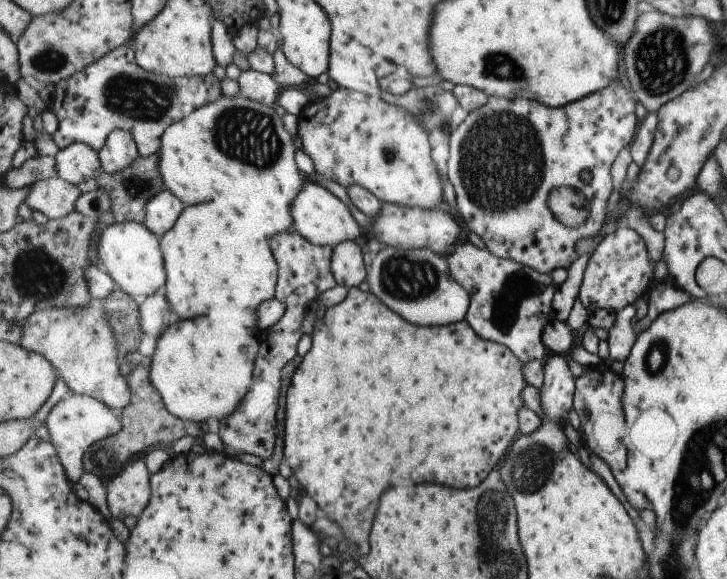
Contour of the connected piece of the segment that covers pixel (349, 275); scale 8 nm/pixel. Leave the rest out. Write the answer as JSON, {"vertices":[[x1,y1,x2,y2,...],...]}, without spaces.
{"vertices":[[362,240,347,241,334,247,331,268,338,285,349,290,366,282,368,273,363,258,364,252]]}

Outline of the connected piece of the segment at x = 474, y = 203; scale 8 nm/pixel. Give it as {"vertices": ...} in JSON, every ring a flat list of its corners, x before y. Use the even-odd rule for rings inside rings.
{"vertices":[[617,79,606,89,594,92,594,94,586,96,585,99,576,100,574,103,569,103,559,108,541,104,539,101,529,101,521,98,511,100,509,97,490,96,488,98,488,103,485,104,484,107,469,112,465,120,457,126,450,136,448,136,446,140,449,143,449,156,446,174,450,184,454,188,457,202,457,214,460,215,466,228,473,231,481,238,487,250,495,253,498,257,517,261,532,269,538,269,539,272,551,275,552,272,555,272,557,269,569,269,571,265,575,264,576,260,580,257,579,252,577,252,577,244,579,244,583,238,596,236,603,228,607,227,607,223,605,222,607,206,609,206,609,198,611,198,611,194,613,194,613,190,615,190,612,166,621,150,631,146,636,132,638,131,638,125,640,124,637,116,635,116,635,106,637,106,638,101,636,99,636,94,633,94,633,90,629,90,627,86,623,86,623,82,624,81],[583,172,588,172,590,174,590,181,585,182,585,180,581,178],[557,187,575,189,587,198,590,208,590,217,583,226,576,229,570,229,563,226,555,218,553,211,549,208,548,200,551,190]]}

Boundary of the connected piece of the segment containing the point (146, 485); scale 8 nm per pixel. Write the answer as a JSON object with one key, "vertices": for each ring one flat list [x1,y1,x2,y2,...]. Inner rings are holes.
{"vertices":[[141,457,107,485,107,505,114,518,125,522,127,516,139,518,152,497,152,472]]}

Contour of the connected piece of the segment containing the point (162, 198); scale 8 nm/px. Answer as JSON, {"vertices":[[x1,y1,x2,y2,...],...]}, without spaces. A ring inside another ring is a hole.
{"vertices":[[165,189,146,204,144,222,160,239,175,226,183,212,183,202,171,191]]}

